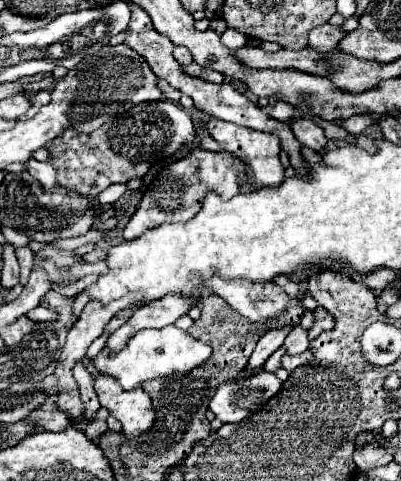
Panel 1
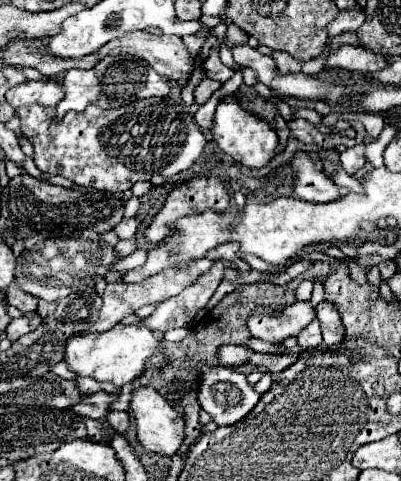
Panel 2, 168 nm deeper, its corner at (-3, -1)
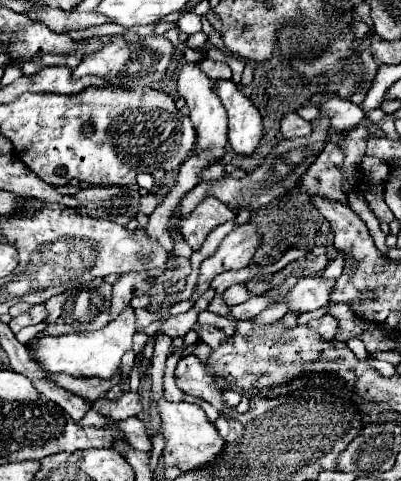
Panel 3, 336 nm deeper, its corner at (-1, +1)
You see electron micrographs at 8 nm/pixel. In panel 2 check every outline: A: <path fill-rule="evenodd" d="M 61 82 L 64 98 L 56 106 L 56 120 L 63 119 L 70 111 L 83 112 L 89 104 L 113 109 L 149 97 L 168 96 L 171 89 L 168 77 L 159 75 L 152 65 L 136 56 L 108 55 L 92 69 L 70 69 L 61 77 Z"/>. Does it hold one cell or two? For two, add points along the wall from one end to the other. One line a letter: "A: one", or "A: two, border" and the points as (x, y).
A: one

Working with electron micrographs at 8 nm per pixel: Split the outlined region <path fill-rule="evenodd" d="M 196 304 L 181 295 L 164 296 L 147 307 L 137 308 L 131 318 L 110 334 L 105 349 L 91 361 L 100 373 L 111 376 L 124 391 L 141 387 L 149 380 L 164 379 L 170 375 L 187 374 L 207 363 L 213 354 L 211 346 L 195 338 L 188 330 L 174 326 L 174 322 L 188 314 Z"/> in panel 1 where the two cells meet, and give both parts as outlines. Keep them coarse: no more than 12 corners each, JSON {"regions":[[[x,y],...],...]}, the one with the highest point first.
{"regions":[[[169,295],[137,308],[110,334],[105,349],[118,354],[136,332],[174,325],[195,305]],[[169,325],[91,362],[124,391],[187,374],[211,346]]]}

